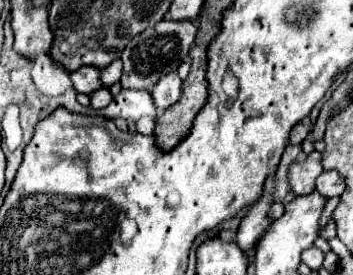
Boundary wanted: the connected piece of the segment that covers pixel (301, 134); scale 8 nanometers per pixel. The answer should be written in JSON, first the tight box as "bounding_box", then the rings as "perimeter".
{"bounding_box":[290,117,312,145],"perimeter":[[[304,117],[300,123],[294,125],[294,129],[292,129],[292,133],[290,133],[290,143],[292,143],[292,145],[300,145],[300,143],[308,137],[310,131],[312,131],[310,117]]]}

